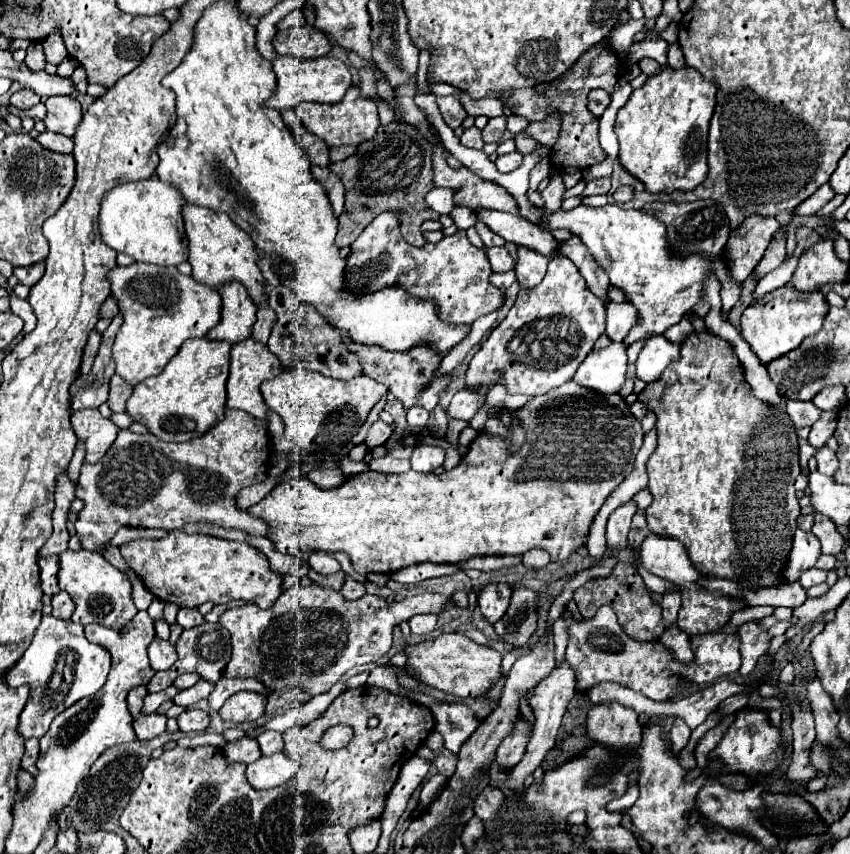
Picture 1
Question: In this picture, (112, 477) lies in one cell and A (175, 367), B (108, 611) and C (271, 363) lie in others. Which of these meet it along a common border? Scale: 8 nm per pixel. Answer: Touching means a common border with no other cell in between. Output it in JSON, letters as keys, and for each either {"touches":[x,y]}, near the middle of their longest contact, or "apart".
{"A":{"touches":[188,439]},"B":{"touches":[91,550]},"C":{"touches":[248,414]}}

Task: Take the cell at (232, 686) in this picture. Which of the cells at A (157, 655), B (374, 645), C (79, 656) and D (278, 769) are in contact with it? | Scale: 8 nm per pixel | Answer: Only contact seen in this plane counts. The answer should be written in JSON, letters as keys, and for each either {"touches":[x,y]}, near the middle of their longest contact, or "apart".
{"A":"apart","B":{"touches":[249,678]},"C":"apart","D":"apart"}

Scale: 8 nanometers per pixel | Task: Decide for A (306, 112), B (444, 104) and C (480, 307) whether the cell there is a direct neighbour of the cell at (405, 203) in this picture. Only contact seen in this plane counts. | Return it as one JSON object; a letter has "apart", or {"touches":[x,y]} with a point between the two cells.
{"A":{"touches":[369,139]},"B":"apart","C":{"touches":[399,225]}}

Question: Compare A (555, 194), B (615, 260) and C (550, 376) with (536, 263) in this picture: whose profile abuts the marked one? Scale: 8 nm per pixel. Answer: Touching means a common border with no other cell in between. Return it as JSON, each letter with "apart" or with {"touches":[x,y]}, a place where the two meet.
{"A":"apart","B":"apart","C":{"touches":[541,280]}}

